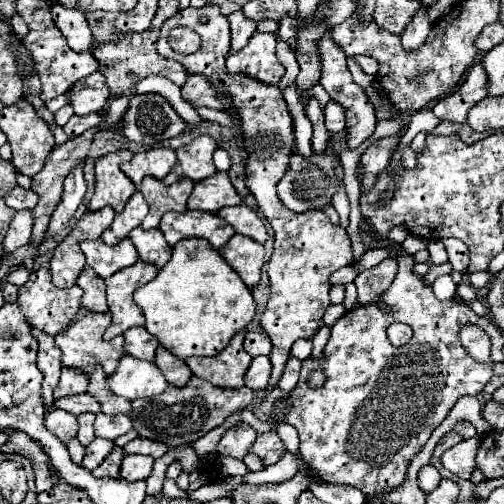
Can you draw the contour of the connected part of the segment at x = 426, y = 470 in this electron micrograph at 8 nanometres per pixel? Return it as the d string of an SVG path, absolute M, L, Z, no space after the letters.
M427 464L427 466L423 466L419 470L419 488L425 494L431 492L431 490L435 490L439 486L439 482L441 482L441 476L439 476L439 472L431 464Z

